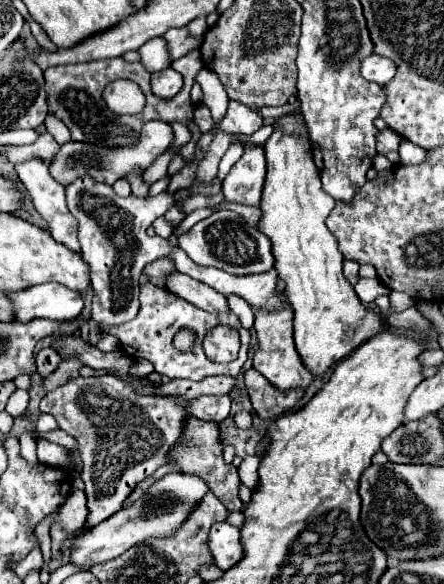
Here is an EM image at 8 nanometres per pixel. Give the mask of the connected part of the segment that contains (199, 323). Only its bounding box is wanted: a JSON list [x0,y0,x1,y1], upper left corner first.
[101,283,249,379]

